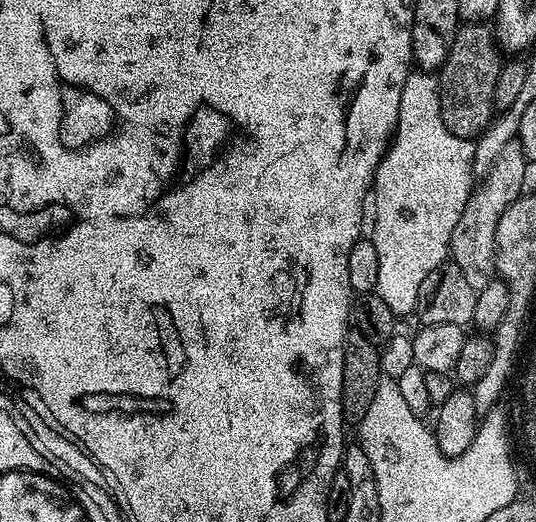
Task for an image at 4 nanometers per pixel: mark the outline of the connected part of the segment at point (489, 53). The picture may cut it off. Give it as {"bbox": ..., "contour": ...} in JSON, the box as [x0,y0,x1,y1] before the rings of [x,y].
{"bbox":[438,23,504,140],"contour":[[[460,23],[447,51],[447,61],[438,75],[440,106],[447,129],[453,135],[467,140],[478,138],[491,124],[496,111],[495,87],[504,63],[490,23]]]}

